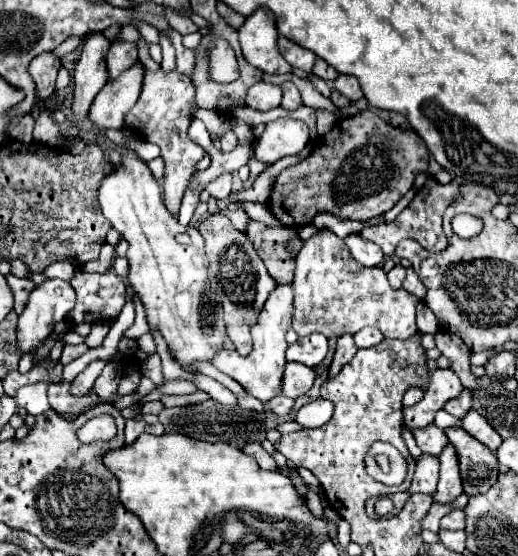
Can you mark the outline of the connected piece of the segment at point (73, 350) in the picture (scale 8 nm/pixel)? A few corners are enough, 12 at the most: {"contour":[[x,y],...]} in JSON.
{"contour":[[65,345],[61,363],[71,363],[79,355],[83,355],[89,347],[81,345]]}

